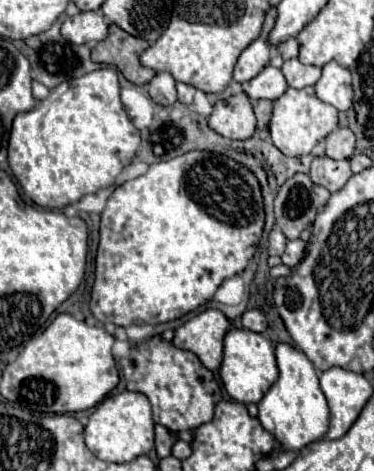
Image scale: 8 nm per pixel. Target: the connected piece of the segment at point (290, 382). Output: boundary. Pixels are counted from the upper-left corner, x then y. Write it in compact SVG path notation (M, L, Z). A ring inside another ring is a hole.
M278 342L276 362L280 374L278 380L264 394L264 398L258 402L258 420L270 434L274 434L274 438L282 444L282 450L298 452L306 444L324 436L328 426L328 406L318 386L316 368L302 350L298 350L292 344Z

